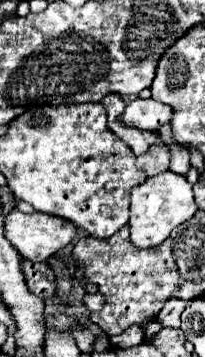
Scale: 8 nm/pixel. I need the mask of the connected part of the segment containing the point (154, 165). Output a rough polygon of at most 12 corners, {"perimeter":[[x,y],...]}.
{"perimeter":[[161,141],[136,159],[147,177],[169,171],[169,147]]}

